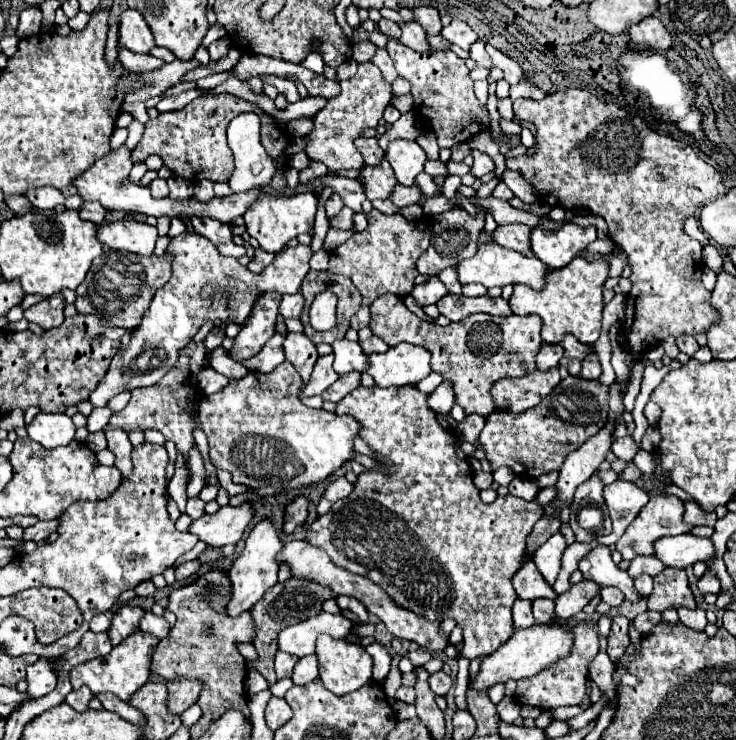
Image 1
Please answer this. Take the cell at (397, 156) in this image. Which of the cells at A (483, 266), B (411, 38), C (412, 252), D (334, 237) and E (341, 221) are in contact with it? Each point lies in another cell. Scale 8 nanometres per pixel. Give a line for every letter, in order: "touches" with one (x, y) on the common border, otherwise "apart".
A: apart
B: apart
C: apart
D: apart
E: apart

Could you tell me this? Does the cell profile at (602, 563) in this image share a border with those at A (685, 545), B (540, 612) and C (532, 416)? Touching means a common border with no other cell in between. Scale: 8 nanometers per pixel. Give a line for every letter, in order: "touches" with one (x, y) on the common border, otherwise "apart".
A: apart
B: apart
C: apart

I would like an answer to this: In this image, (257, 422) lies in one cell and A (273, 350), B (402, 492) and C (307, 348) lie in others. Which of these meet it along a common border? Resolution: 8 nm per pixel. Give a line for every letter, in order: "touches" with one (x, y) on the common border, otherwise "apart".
A: touches (266, 372)
B: touches (352, 417)
C: touches (292, 365)

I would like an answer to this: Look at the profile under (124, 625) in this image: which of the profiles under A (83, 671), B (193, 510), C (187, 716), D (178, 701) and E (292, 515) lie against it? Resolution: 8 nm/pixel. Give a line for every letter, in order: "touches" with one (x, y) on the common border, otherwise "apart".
A: touches (125, 637)
B: apart
C: apart
D: apart
E: apart

